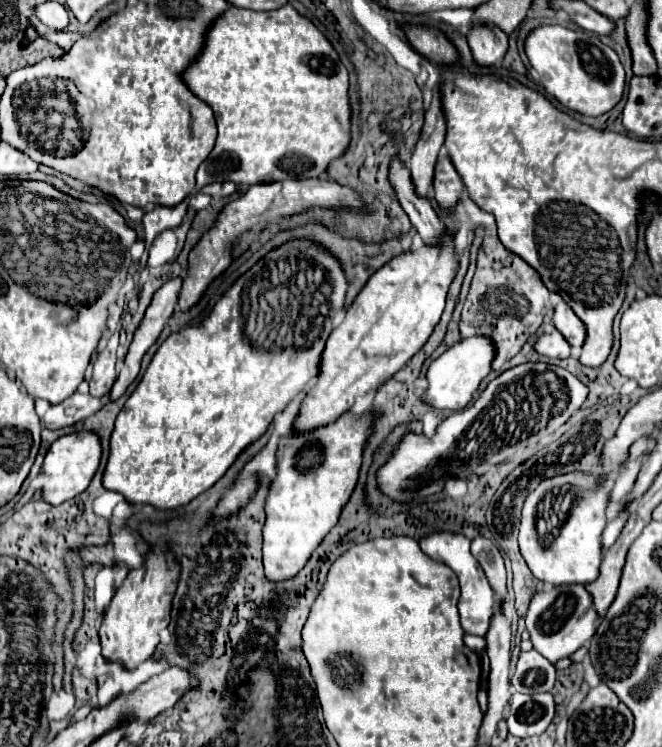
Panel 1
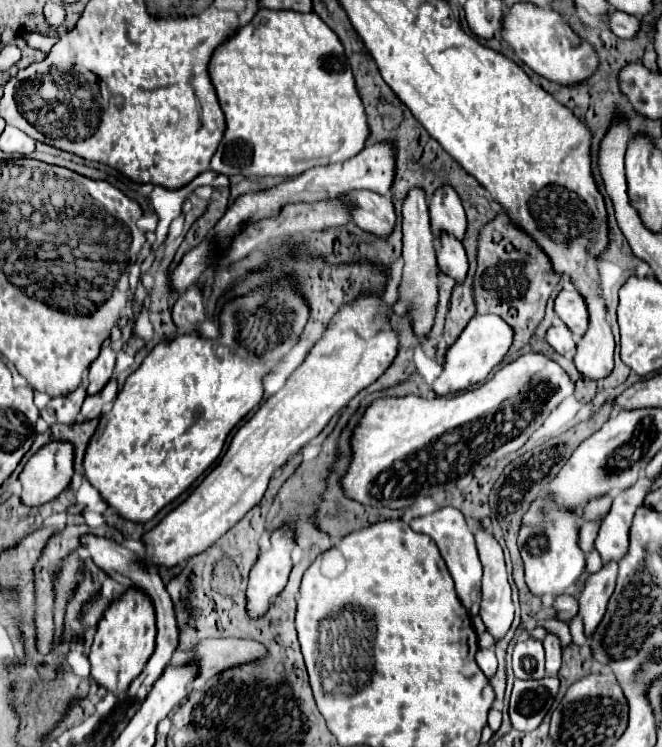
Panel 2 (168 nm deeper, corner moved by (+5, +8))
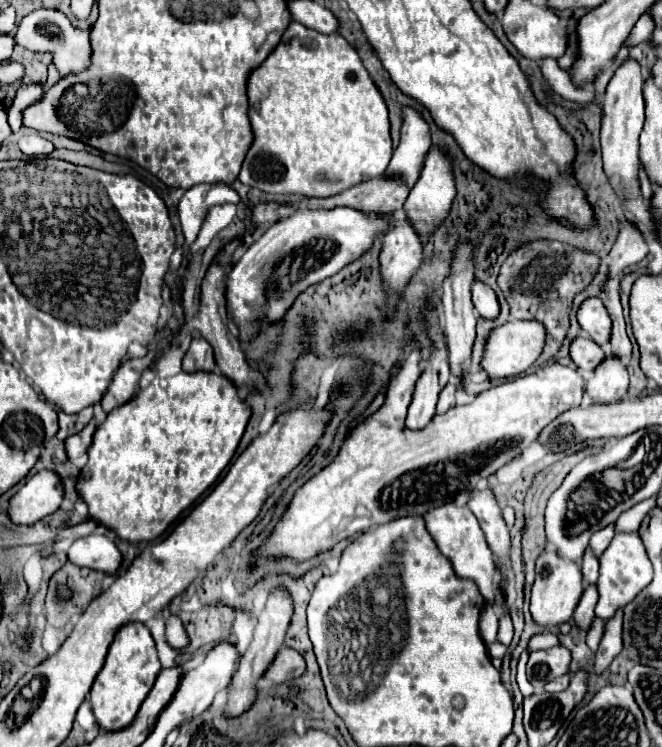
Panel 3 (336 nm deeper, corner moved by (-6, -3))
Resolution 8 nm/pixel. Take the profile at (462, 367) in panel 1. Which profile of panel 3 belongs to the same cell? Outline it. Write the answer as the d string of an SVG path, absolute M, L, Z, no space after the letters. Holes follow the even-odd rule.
M516 320L516 322L506 322L504 326L498 326L490 332L486 346L484 346L484 356L480 360L480 368L488 374L488 378L508 378L524 372L526 368L532 366L532 362L540 356L542 346L544 346L544 326L536 320Z

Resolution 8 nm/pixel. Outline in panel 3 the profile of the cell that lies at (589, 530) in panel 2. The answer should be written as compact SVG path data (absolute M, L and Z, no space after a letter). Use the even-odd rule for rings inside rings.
M588 546L586 552L584 552L584 558L582 558L582 574L584 574L584 580L588 584L594 584L598 580L598 558L594 556L592 548Z

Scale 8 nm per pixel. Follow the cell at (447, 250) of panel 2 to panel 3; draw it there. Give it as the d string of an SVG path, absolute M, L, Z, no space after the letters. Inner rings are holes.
M476 280L472 284L472 302L474 302L474 308L478 310L480 316L488 318L488 320L494 320L498 316L498 300L496 300L496 294L490 286L486 286L484 282Z

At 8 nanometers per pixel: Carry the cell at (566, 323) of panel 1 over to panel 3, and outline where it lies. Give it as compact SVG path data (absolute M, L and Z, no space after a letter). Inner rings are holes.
M586 298L578 308L576 320L580 328L600 346L606 346L610 340L610 316L600 298Z

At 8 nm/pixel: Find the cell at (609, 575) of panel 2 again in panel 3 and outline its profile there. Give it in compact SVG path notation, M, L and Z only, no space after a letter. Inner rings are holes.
M616 610L616 614L610 620L606 620L604 636L600 640L598 652L594 654L594 660L596 660L594 670L598 674L606 670L614 660L614 656L620 654L620 650L622 650L622 610Z

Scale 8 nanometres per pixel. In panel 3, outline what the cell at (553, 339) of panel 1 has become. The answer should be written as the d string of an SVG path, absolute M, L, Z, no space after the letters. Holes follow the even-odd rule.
M580 334L570 344L570 358L580 370L592 372L606 358L606 354L594 340L588 340L588 336Z

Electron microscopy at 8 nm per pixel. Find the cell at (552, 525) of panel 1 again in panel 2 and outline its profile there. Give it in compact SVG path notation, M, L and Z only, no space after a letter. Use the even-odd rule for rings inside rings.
M539 495L525 513L517 545L525 561L525 581L533 595L559 597L567 593L585 571L585 553L577 547L579 517L579 511L559 509L547 495Z

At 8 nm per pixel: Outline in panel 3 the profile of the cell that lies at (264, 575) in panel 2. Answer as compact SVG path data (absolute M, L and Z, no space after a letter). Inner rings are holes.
M278 586L274 592L270 592L264 610L258 616L258 622L256 622L256 628L254 628L254 638L252 638L246 654L242 656L240 666L234 674L234 688L232 688L228 704L226 704L228 714L238 716L252 704L252 696L256 694L256 684L262 678L264 668L268 668L268 664L272 662L272 656L276 656L278 648L284 644L284 634L286 634L286 628L288 628L290 618L292 618L292 608L294 608L292 596L284 586Z

